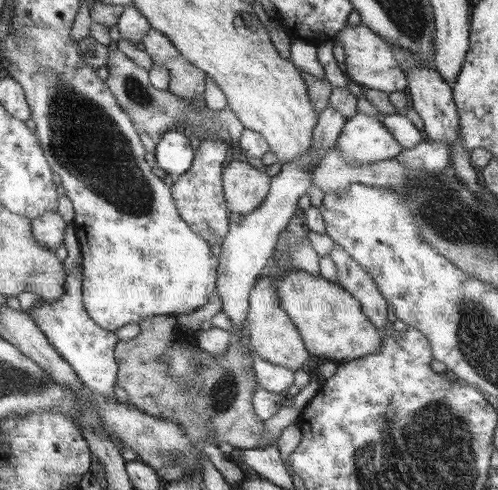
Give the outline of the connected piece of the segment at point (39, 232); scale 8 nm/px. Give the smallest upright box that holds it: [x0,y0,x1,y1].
[31,210,67,250]

